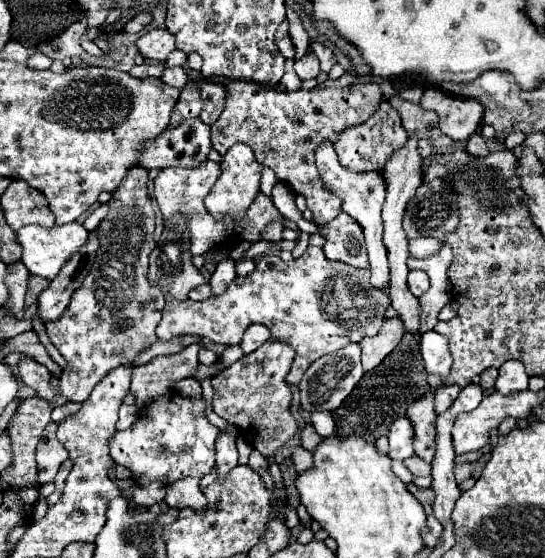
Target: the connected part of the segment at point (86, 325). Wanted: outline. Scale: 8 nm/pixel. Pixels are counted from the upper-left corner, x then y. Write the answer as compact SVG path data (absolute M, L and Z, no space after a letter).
M134 166L122 186L114 190L114 200L110 200L108 216L100 224L100 250L96 262L82 282L82 286L72 294L72 300L64 314L56 322L46 322L46 332L50 342L60 350L66 360L66 368L60 378L60 394L70 402L84 402L92 388L116 366L132 364L136 354L158 340L156 326L164 310L164 292L160 286L148 280L148 256L156 248L154 244L154 210L148 194L148 170Z

